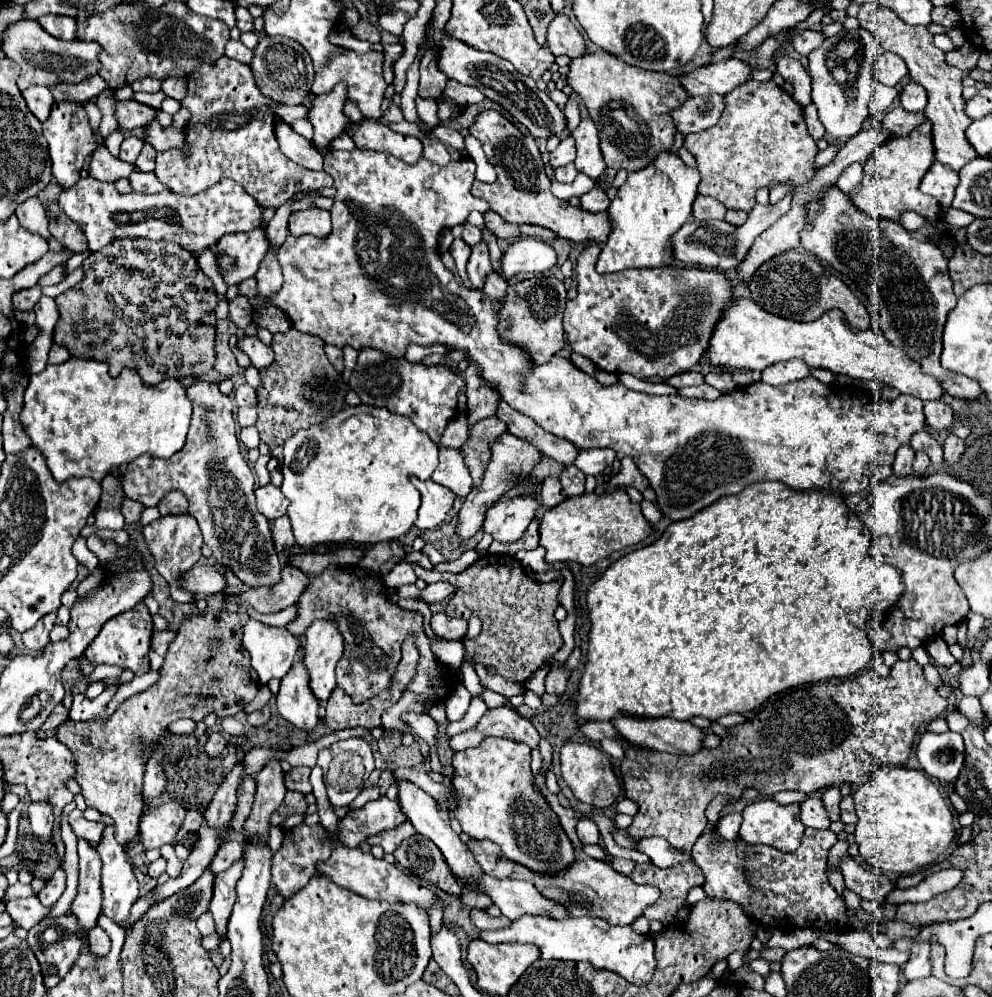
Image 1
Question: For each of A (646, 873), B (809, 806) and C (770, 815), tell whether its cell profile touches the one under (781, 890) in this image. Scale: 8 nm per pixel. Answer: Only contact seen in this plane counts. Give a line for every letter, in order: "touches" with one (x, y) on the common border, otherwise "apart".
A: touches (702, 871)
B: touches (816, 829)
C: touches (772, 846)

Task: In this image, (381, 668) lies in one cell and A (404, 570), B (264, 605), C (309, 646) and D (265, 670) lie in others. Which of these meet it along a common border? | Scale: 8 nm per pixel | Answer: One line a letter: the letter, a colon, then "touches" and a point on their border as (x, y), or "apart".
A: touches (384, 583)
B: touches (304, 587)
C: touches (341, 636)
D: touches (291, 632)

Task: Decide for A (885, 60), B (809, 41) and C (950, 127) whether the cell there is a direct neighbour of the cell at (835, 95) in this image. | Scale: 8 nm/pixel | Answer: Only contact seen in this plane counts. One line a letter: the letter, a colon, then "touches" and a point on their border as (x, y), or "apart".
A: touches (873, 63)
B: touches (815, 48)
C: touches (872, 36)

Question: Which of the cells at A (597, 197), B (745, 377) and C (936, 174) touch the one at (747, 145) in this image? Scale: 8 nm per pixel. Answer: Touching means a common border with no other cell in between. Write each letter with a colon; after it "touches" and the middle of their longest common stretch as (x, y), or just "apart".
A: apart
B: apart
C: apart

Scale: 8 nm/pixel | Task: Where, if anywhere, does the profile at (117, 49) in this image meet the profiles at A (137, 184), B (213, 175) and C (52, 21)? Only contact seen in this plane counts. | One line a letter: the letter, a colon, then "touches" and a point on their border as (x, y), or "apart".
A: apart
B: touches (203, 64)
C: touches (75, 28)

